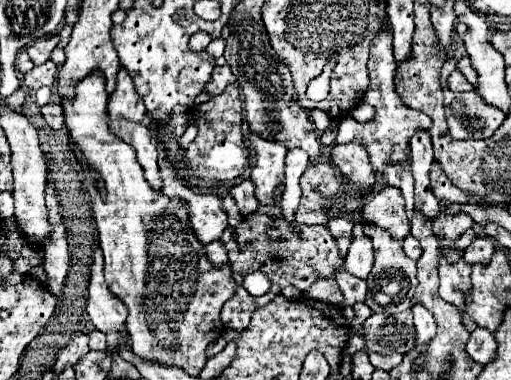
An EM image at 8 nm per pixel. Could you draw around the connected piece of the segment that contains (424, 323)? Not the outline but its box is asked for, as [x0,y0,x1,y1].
[411,304,437,346]

